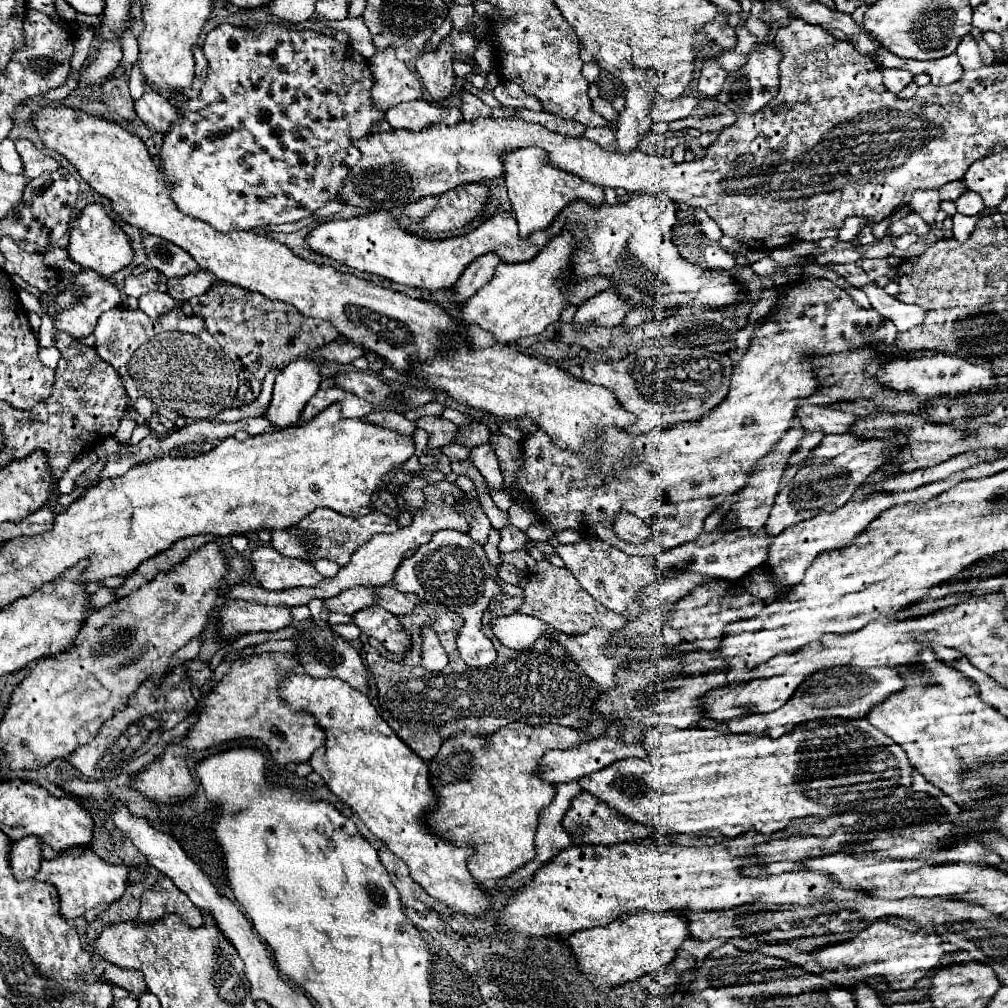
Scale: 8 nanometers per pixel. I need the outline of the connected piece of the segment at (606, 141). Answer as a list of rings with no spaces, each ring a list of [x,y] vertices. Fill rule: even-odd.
[[[603,126],[603,128],[587,128],[583,136],[593,140],[593,142],[597,142],[605,150],[619,150],[615,146],[615,132],[611,128],[607,128],[607,126]]]

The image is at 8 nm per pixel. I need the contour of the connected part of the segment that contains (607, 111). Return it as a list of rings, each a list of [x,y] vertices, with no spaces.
[[[599,96],[599,98],[593,102],[593,112],[597,112],[599,116],[603,116],[607,122],[617,120],[617,116],[619,116],[619,114],[613,110],[611,102],[609,102],[607,98],[603,98],[603,96]]]

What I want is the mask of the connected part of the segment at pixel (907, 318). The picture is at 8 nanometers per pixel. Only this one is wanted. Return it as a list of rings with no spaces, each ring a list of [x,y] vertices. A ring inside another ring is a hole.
[[[869,282],[865,286],[861,286],[861,290],[867,292],[867,298],[871,300],[873,308],[879,312],[879,316],[891,320],[899,332],[905,332],[917,324],[921,324],[929,310],[915,306],[915,304],[905,304],[901,300],[897,300],[895,296],[889,296],[883,288],[879,288],[875,282]],[[867,288],[867,290],[865,290]]]

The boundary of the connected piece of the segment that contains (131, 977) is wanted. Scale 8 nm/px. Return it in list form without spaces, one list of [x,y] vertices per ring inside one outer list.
[[[107,964],[107,968],[103,970],[101,976],[103,976],[107,982],[111,982],[111,984],[129,990],[129,992],[135,994],[135,996],[137,996],[139,992],[147,990],[147,986],[145,986],[145,982],[143,982],[143,974],[139,974],[139,970],[123,970],[123,968],[119,968],[119,966]]]

